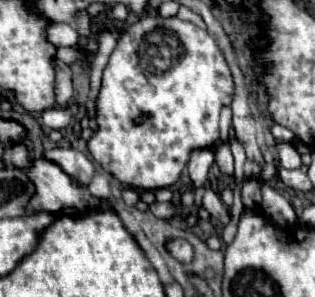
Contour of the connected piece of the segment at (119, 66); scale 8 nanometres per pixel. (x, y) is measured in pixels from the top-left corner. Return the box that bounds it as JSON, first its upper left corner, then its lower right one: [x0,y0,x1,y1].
[89,17,235,191]

